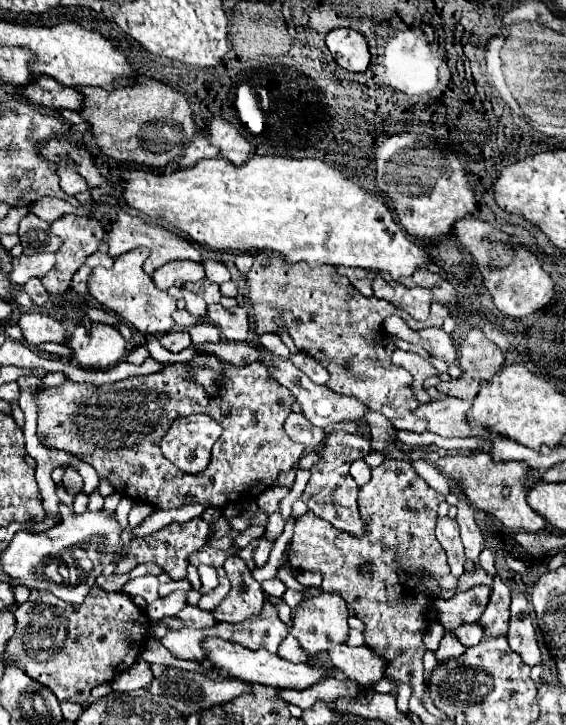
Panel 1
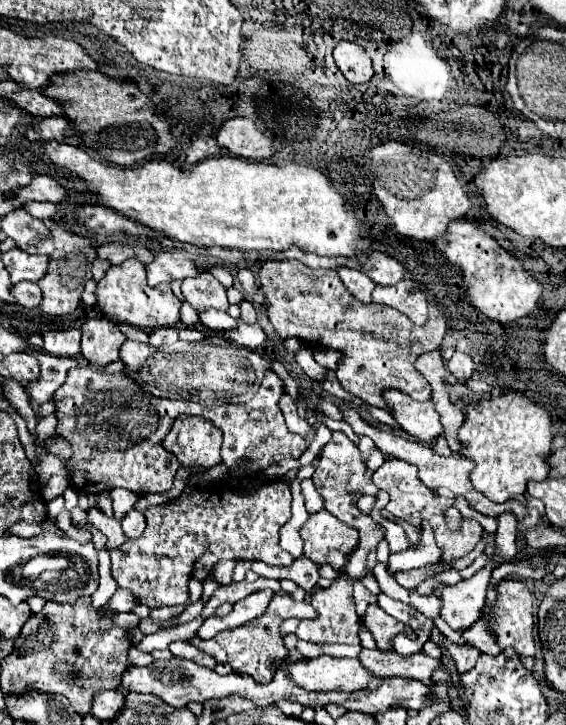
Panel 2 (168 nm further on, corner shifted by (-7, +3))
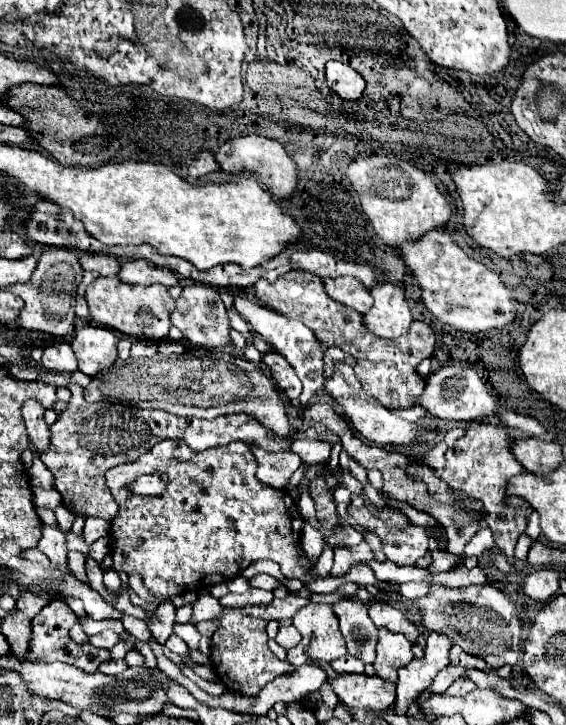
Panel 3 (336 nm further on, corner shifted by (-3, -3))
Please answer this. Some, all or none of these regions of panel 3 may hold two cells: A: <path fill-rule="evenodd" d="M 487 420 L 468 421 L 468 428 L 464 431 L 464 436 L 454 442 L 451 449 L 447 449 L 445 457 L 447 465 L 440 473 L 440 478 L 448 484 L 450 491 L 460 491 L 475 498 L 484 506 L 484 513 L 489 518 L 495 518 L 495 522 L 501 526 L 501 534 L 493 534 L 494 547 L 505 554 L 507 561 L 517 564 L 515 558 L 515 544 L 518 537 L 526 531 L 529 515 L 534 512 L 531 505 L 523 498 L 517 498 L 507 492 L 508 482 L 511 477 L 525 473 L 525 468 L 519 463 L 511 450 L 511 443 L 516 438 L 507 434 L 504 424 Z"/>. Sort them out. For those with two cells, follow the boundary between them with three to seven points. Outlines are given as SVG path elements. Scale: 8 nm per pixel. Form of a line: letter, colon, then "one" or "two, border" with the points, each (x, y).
A: one

